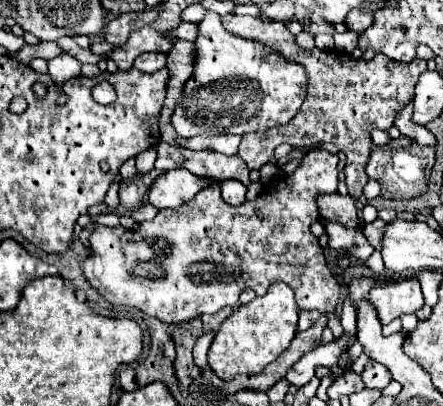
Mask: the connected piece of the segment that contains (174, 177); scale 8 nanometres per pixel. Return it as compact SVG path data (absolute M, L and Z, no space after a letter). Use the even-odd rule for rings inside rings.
M174 169L162 173L148 189L148 203L156 209L178 207L184 201L190 201L200 189L208 187L208 179L198 179L186 169Z

